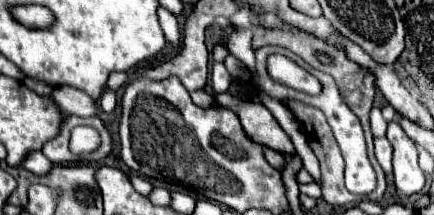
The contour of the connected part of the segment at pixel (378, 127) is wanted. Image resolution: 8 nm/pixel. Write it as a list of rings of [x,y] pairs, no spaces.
[[[375,106],[371,110],[371,130],[373,130],[373,136],[379,138],[379,136],[385,136],[385,130],[387,130],[387,122],[385,118],[381,116],[381,110]]]

